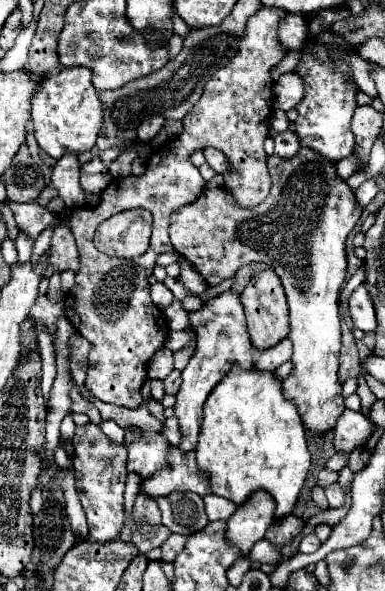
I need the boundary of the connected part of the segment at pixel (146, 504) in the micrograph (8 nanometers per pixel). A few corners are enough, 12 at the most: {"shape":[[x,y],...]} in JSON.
{"shape":[[137,495],[133,543],[141,555],[161,547],[171,531],[157,501]]}

